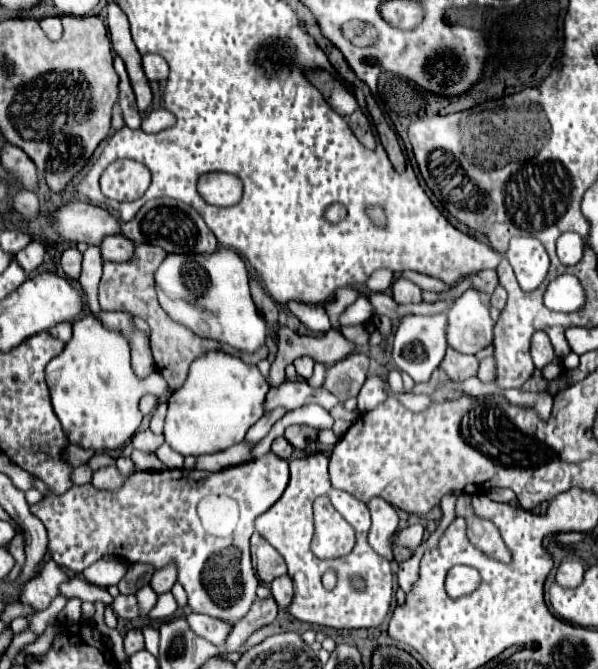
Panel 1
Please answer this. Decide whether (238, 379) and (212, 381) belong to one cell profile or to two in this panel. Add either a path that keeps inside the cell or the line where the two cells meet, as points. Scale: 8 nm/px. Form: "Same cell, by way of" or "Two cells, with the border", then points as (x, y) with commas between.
Same cell, by way of (225, 381)

